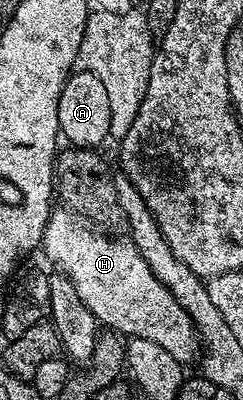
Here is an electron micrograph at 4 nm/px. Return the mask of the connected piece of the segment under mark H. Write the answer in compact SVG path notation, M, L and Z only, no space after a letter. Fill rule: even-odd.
M66 209L53 210L44 236L48 245L43 254L59 272L72 282L80 299L92 312L99 324L124 337L148 339L169 351L181 364L197 358L200 351L199 335L191 317L169 289L150 271L132 242L108 239L90 231Z

